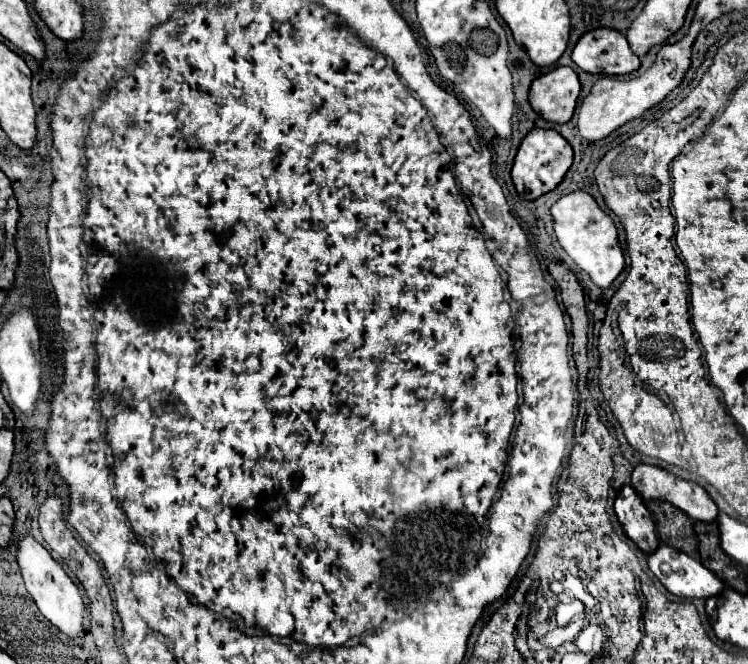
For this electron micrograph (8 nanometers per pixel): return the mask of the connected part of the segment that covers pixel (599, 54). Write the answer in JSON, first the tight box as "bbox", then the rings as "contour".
{"bbox":[571,28,639,76],"contour":[[[597,28],[591,30],[587,34],[583,34],[577,42],[577,46],[571,52],[571,60],[589,74],[605,74],[605,76],[619,76],[619,74],[629,74],[635,72],[639,68],[639,58],[637,54],[633,54],[633,50],[629,48],[627,38],[611,28]]]}

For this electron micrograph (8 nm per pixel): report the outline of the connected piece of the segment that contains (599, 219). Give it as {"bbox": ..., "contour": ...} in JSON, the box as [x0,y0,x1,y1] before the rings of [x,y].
{"bbox":[551,190,625,288],"contour":[[[581,190],[561,196],[551,206],[551,214],[553,214],[553,222],[555,222],[555,236],[557,236],[559,244],[563,246],[563,250],[575,260],[575,264],[581,270],[585,270],[591,276],[591,280],[599,288],[609,288],[611,282],[621,274],[621,270],[625,266],[625,258],[619,248],[617,228],[615,228],[613,220],[597,206],[593,196],[589,196],[587,192],[581,192]]]}

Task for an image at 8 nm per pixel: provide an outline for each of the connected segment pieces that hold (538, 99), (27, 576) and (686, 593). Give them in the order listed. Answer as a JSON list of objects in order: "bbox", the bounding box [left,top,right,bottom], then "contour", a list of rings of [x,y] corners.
[{"bbox":[529,68,581,122],"contour":[[[553,68],[531,82],[529,104],[549,122],[569,122],[577,106],[581,84],[571,68]]]},{"bbox":[17,534,85,636],"contour":[[[29,534],[19,536],[19,542],[17,542],[17,564],[19,564],[21,576],[23,576],[25,588],[31,594],[31,598],[37,602],[41,614],[53,626],[57,626],[63,634],[77,636],[83,630],[85,604],[83,604],[83,598],[79,594],[79,588],[65,574],[65,570],[61,568],[61,564],[55,562],[51,558],[51,554],[33,536],[29,536]]]},{"bbox":[647,546,725,598],"contour":[[[659,546],[647,556],[649,570],[679,598],[711,598],[721,594],[725,584],[701,562],[671,546]]]}]

